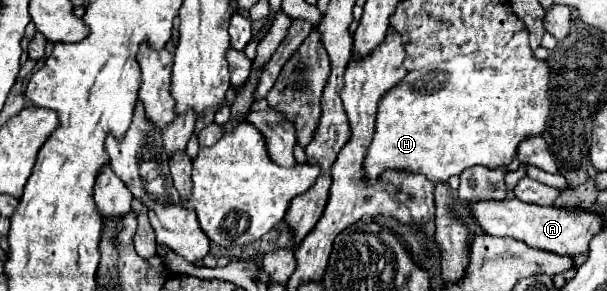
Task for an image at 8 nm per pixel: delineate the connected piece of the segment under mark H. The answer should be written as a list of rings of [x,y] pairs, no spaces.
[[[518,32],[506,46],[502,54],[492,52],[472,52],[466,56],[456,56],[450,62],[438,64],[434,70],[416,70],[384,94],[378,108],[374,140],[368,148],[364,160],[366,176],[376,182],[384,168],[420,172],[432,182],[446,182],[450,176],[462,174],[464,168],[482,164],[486,168],[504,168],[510,164],[518,152],[518,144],[530,136],[540,136],[548,124],[550,114],[550,64],[538,60],[528,46],[528,32]]]

